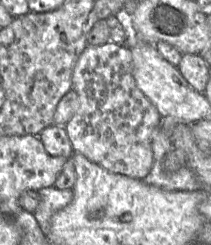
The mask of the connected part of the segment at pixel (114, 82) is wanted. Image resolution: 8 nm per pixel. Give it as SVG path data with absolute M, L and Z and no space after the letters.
M108 42L101 46L87 45L73 71L72 90L78 96L78 108L64 125L73 150L107 171L134 179L144 179L153 166L152 137L163 118L156 107L137 87L132 73L132 53L126 44Z

